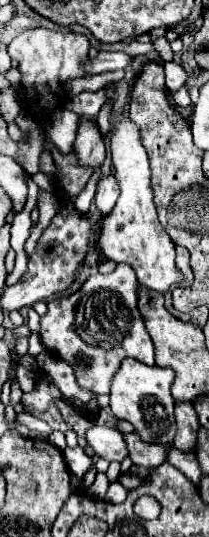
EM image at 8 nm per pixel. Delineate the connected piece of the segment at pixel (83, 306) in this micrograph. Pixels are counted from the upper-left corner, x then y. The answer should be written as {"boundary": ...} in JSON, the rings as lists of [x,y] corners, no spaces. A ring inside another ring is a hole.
{"boundary":[[[117,264],[109,274],[89,276],[71,296],[51,300],[47,314],[41,316],[43,346],[75,370],[77,384],[93,392],[93,400],[101,394],[109,394],[109,380],[123,358],[135,358],[147,366],[155,364],[153,342],[137,310],[135,286],[137,278],[131,266]],[[79,356],[85,356],[85,360],[79,360]]]}

